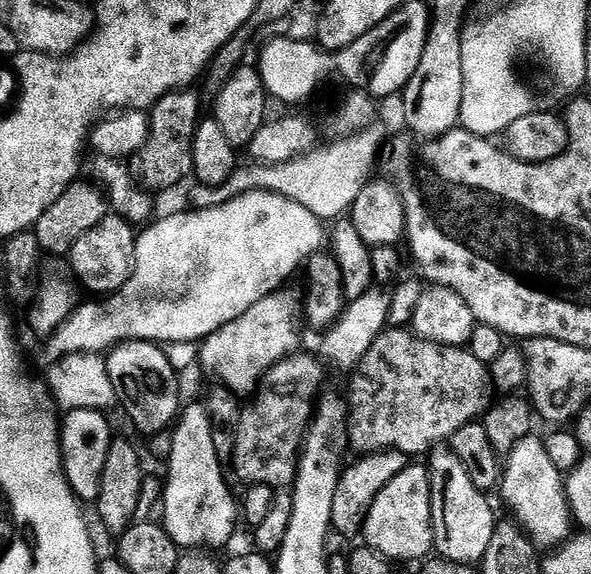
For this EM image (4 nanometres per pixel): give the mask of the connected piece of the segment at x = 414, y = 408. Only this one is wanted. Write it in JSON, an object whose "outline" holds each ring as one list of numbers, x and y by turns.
{"outline":[[407,327,384,329,373,347,369,347,367,354,360,359,357,372,359,378,351,385,347,436,350,448,355,448,359,455,388,451,408,455,430,454,440,443,461,431,461,427,482,418,489,405,489,369,481,359,474,357,470,348,426,341]]}

